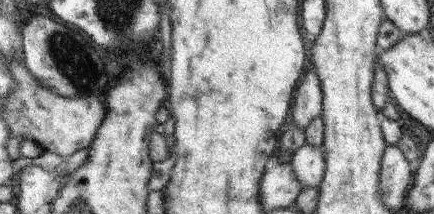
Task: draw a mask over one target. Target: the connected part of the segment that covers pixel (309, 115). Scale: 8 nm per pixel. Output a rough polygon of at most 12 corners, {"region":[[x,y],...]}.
{"region":[[314,67],[302,76],[291,117],[304,130],[322,115],[320,79]]}

